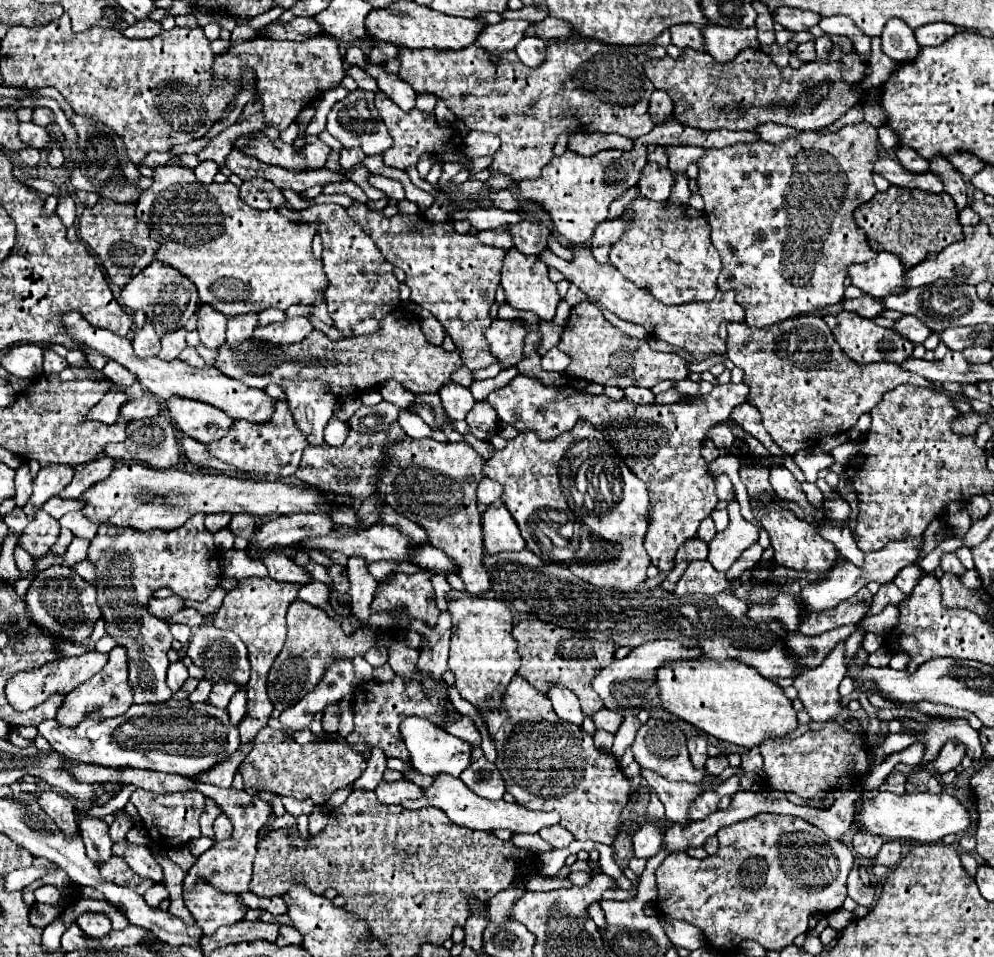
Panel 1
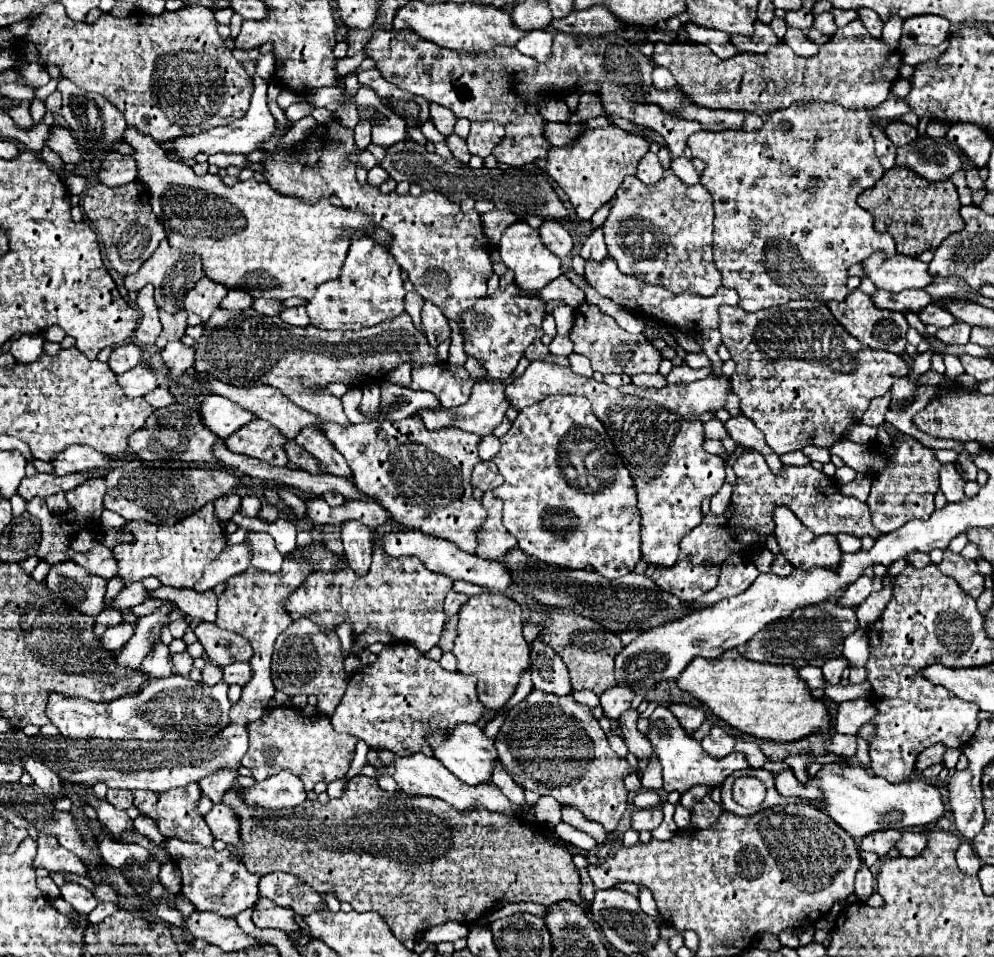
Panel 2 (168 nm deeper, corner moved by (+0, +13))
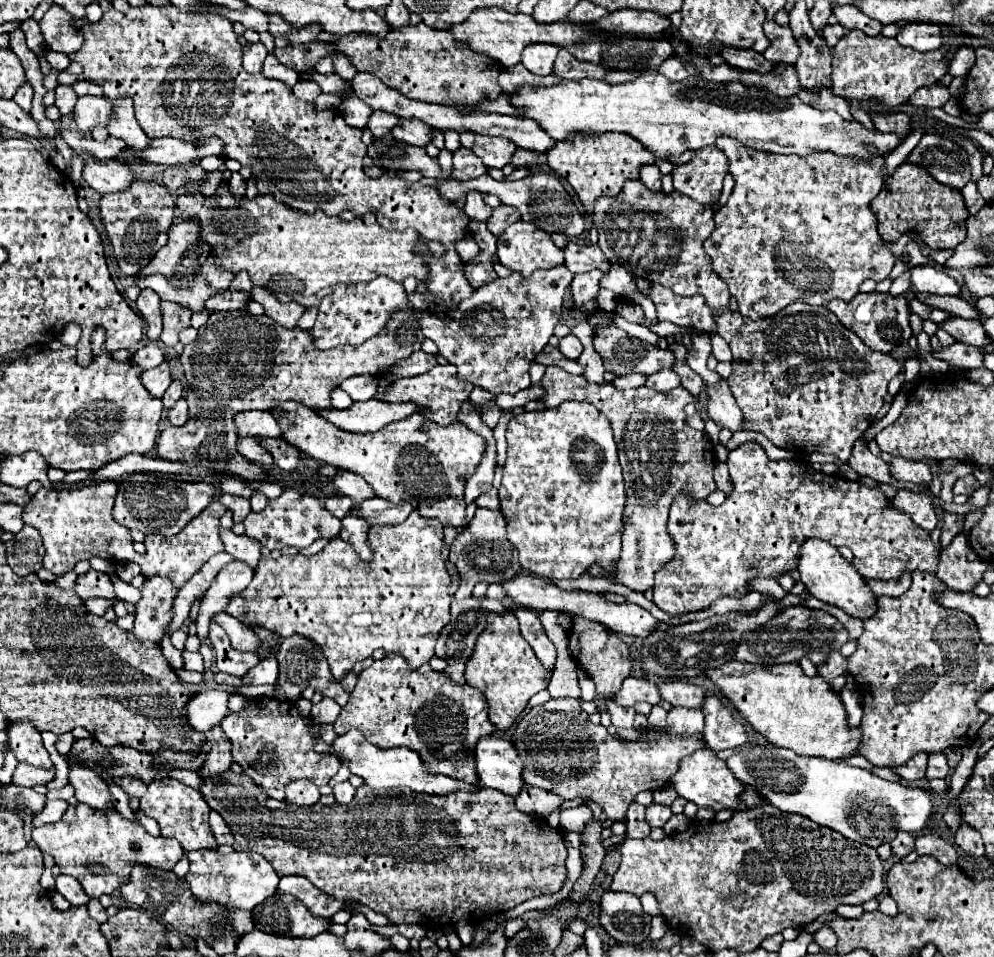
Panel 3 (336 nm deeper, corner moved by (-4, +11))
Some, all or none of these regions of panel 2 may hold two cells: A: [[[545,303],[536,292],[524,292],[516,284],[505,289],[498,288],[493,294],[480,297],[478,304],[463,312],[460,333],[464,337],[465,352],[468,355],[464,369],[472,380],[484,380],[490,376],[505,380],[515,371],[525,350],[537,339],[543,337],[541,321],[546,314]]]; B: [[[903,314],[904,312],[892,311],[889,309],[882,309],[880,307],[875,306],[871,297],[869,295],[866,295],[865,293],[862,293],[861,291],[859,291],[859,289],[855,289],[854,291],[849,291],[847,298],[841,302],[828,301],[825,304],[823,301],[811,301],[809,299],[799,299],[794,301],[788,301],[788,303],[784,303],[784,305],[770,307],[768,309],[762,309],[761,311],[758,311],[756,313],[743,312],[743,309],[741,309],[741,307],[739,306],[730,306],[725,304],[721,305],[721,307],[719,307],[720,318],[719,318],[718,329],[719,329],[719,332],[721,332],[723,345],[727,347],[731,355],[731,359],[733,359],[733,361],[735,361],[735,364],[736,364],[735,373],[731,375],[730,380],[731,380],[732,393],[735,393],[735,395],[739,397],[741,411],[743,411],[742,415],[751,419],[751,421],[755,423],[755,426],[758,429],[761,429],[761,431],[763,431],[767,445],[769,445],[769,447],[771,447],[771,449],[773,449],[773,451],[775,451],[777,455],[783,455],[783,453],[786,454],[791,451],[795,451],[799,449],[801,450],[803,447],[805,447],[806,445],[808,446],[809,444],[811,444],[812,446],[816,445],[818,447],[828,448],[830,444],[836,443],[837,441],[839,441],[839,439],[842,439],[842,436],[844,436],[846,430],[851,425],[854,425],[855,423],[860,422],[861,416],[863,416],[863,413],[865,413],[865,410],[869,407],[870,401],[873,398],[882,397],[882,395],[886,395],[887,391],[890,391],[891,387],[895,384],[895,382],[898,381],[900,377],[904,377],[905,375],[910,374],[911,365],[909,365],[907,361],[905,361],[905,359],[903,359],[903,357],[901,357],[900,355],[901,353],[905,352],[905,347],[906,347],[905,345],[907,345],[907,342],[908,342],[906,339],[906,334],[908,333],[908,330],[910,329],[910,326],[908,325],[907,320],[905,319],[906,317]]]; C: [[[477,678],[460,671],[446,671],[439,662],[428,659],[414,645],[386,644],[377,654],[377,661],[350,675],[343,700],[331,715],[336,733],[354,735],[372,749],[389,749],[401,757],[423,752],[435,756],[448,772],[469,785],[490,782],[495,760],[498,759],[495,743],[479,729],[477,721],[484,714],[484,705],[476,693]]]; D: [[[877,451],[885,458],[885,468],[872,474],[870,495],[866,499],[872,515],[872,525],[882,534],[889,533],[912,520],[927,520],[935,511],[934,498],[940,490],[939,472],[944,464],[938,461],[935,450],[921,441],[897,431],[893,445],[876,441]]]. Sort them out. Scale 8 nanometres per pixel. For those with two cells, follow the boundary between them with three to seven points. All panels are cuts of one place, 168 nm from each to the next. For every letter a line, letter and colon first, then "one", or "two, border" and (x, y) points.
A: two, border (468, 356), (474, 356), (482, 364), (487, 374)
B: two, border (826, 304), (831, 314), (864, 346), (870, 349), (887, 350), (899, 354)
C: two, border (474, 724), (459, 722), (450, 729), (436, 729), (431, 732), (425, 739), (433, 755)
D: one

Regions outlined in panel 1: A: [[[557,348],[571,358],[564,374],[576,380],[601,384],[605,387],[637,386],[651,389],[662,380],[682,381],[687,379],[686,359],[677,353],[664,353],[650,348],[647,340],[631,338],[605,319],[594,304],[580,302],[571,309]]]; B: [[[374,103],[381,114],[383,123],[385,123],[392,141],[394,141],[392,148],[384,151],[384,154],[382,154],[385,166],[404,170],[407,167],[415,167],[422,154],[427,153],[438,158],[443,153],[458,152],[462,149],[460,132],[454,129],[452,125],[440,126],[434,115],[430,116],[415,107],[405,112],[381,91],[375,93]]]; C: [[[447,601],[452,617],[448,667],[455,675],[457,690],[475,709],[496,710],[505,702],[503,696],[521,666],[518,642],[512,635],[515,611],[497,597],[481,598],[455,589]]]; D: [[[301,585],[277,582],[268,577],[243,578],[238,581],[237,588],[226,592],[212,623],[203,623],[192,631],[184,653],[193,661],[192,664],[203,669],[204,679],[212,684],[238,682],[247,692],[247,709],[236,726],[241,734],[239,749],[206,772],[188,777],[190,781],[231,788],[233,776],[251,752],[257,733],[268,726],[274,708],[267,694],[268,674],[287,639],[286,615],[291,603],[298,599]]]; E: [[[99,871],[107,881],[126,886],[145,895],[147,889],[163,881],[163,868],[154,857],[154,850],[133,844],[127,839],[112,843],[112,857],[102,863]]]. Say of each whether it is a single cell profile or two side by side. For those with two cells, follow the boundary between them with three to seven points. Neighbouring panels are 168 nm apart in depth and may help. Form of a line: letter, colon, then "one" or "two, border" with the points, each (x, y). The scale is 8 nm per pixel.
A: one
B: one
C: one
D: two, border (211, 623), (216, 627), (230, 629), (246, 648), (250, 674), (249, 679), (242, 687)
E: two, border (112, 856), (121, 857), (136, 873), (156, 882)

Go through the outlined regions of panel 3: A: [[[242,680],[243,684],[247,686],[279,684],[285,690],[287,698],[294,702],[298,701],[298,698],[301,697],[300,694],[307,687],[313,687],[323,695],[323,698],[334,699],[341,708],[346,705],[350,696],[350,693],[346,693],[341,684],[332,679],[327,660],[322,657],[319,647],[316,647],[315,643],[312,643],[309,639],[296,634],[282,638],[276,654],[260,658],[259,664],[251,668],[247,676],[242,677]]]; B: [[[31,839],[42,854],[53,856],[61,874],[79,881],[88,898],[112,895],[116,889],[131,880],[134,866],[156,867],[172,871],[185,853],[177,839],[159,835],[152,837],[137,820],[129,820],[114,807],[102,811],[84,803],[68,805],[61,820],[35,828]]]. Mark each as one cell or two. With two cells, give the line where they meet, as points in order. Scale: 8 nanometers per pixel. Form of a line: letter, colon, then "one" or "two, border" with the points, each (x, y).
A: two, border (274, 654), (273, 656), (277, 660), (278, 665), (277, 683)
B: one

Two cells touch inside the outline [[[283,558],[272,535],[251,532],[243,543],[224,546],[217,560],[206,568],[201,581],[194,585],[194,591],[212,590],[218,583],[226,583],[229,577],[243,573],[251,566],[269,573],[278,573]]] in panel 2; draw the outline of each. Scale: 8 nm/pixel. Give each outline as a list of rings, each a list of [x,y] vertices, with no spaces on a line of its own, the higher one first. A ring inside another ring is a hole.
[[[251,532],[246,538],[253,550],[251,565],[269,573],[281,570],[284,555],[277,550],[275,539],[269,533]]]
[[[247,540],[238,545],[224,546],[217,560],[206,568],[201,581],[194,585],[194,591],[213,589],[218,583],[226,583],[229,577],[250,569],[253,550]]]

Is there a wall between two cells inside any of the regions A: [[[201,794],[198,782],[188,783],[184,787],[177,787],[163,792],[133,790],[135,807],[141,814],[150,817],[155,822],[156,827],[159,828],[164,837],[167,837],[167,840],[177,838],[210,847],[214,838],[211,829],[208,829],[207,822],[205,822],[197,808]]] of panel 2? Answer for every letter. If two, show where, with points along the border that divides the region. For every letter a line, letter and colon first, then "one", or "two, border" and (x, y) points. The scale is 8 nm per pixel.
A: one

